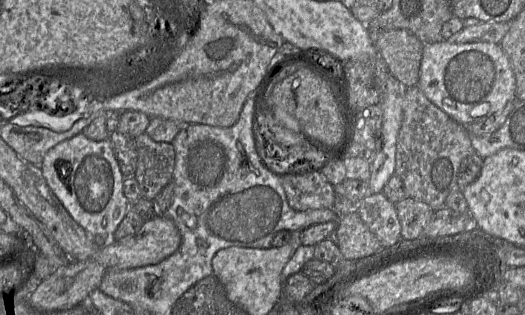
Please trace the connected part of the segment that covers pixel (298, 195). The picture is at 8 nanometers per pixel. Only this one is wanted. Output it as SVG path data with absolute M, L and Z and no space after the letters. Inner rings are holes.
M320 171L306 174L287 174L280 177L289 206L296 211L331 209L335 189Z

